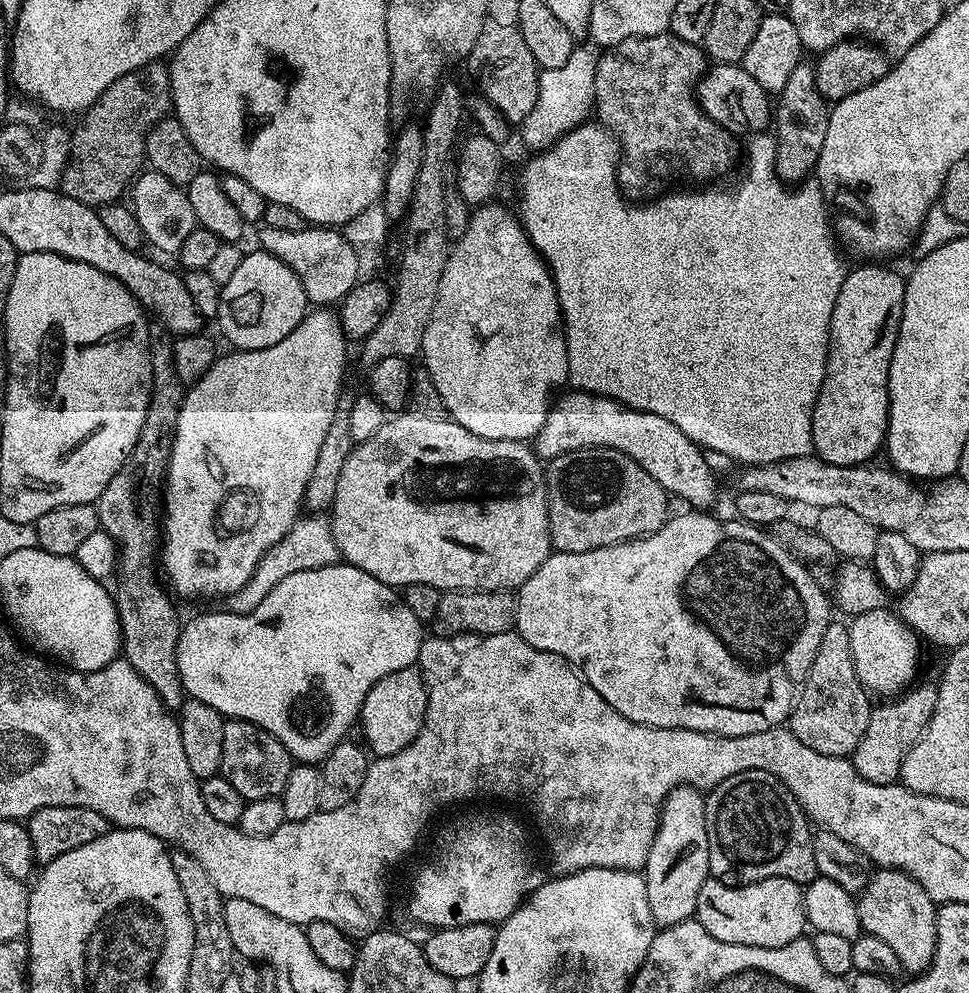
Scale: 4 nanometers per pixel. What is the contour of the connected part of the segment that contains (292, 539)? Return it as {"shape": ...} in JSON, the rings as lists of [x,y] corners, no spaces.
{"shape":[[[308,514],[297,520],[294,527],[288,531],[282,542],[274,545],[258,562],[250,582],[242,586],[233,596],[227,597],[226,608],[229,612],[252,612],[282,578],[290,578],[290,574],[298,574],[298,570],[318,570],[322,566],[341,563],[342,557],[334,542],[334,534],[329,517],[324,514]]]}

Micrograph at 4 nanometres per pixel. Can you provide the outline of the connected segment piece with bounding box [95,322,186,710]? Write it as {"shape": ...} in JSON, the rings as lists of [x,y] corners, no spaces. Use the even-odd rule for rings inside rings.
{"shape":[[[152,322],[148,325],[148,357],[150,358],[150,370],[152,371],[152,393],[150,394],[150,402],[146,410],[146,422],[142,422],[142,434],[138,434],[138,442],[134,442],[134,450],[130,450],[130,458],[126,458],[126,462],[122,462],[122,470],[118,470],[118,474],[114,474],[114,478],[110,478],[110,486],[106,486],[106,490],[102,490],[99,500],[95,501],[96,513],[100,519],[100,527],[103,532],[110,534],[110,538],[116,544],[118,549],[118,577],[120,576],[120,585],[114,588],[114,599],[116,609],[120,615],[120,639],[122,641],[122,656],[127,660],[130,666],[134,666],[134,670],[147,684],[154,686],[154,690],[158,694],[158,698],[162,698],[162,702],[169,710],[180,709],[185,702],[186,693],[184,691],[184,683],[180,677],[178,670],[178,662],[176,661],[176,647],[178,646],[178,638],[182,627],[181,621],[176,621],[176,608],[172,605],[173,597],[166,591],[163,583],[156,584],[156,576],[158,580],[158,545],[162,540],[162,489],[164,487],[164,478],[168,474],[168,459],[172,453],[172,443],[176,437],[176,427],[178,426],[178,414],[182,410],[182,402],[184,401],[184,393],[186,385],[182,382],[182,378],[178,378],[178,370],[174,366],[174,346],[172,333],[166,330],[166,326]]]}

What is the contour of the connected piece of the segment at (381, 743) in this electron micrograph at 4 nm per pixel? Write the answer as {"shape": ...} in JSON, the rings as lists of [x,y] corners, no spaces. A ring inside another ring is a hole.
{"shape":[[[413,666],[406,670],[394,670],[394,674],[386,674],[382,682],[366,694],[366,702],[360,711],[359,723],[364,727],[364,744],[373,757],[398,754],[424,729],[428,691],[419,667]]]}

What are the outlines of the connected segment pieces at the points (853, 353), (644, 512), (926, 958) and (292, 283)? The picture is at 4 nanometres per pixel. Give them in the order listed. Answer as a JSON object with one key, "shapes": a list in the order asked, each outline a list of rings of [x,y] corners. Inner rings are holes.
{"shapes":[[[[864,262],[861,268],[856,268],[847,273],[842,282],[842,290],[838,290],[838,302],[834,302],[834,314],[830,318],[830,334],[828,335],[828,365],[824,381],[820,387],[820,393],[816,399],[816,405],[812,411],[812,446],[815,455],[819,459],[825,460],[828,464],[842,466],[843,468],[854,468],[864,466],[876,451],[883,449],[888,435],[888,375],[890,374],[890,362],[894,354],[896,339],[900,333],[900,319],[904,309],[904,286],[906,283],[903,275],[891,272],[888,268],[883,268],[880,262]]],[[[583,448],[547,461],[548,533],[557,552],[585,552],[656,532],[670,518],[669,493],[638,462],[609,448]]],[[[877,867],[869,875],[868,885],[856,896],[860,927],[869,936],[882,938],[898,954],[901,969],[908,974],[919,974],[930,966],[936,949],[937,903],[899,868]]],[[[255,251],[244,255],[238,271],[220,289],[221,305],[232,304],[231,347],[246,352],[282,342],[282,338],[298,327],[310,311],[310,301],[298,274],[294,274],[286,262],[278,262],[274,254]]]]}

